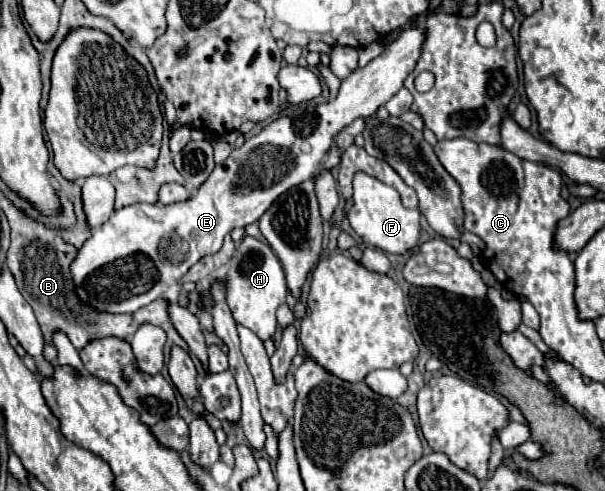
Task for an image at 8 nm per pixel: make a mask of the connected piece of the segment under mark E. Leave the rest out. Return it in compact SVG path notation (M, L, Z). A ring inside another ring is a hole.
M404 28L378 58L364 68L356 68L342 80L334 100L316 106L300 106L292 114L280 116L264 126L256 136L248 138L242 148L234 148L222 164L216 164L196 196L170 206L132 204L116 210L106 224L92 232L70 264L80 304L96 308L98 312L130 314L158 300L170 286L178 284L188 268L202 256L218 252L228 232L256 222L280 194L312 178L338 132L356 118L372 116L402 88L420 58L424 34L424 28ZM254 154L258 158L256 174L252 174Z

